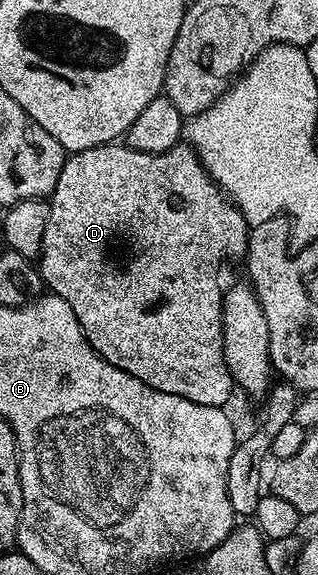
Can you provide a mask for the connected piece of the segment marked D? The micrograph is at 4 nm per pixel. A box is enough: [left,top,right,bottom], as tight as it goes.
[38,141,250,408]

